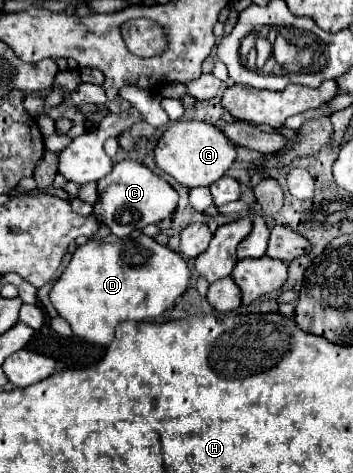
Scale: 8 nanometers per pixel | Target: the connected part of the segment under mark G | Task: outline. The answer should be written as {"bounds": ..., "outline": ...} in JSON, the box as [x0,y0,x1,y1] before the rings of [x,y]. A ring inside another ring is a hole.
{"bounds":[154,121,236,187],"outline":[[[172,121],[154,147],[154,161],[158,169],[172,175],[180,185],[186,187],[208,187],[224,175],[224,171],[234,163],[236,147],[228,137],[214,125],[202,121]]]}

